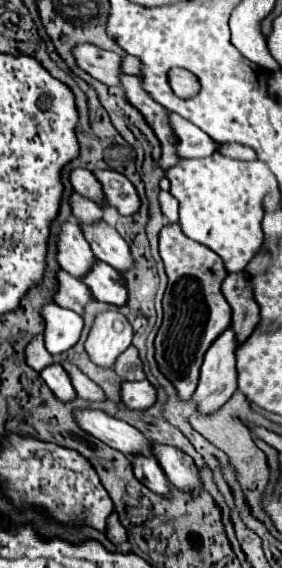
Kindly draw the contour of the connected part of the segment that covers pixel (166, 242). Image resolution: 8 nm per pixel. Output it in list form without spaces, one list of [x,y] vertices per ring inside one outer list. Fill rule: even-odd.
[[[177,224],[163,226],[159,234],[159,254],[169,278],[163,296],[163,324],[155,338],[155,360],[159,370],[177,388],[179,398],[187,400],[197,386],[197,374],[209,344],[231,324],[231,308],[221,292],[227,270],[213,250],[185,238]]]

